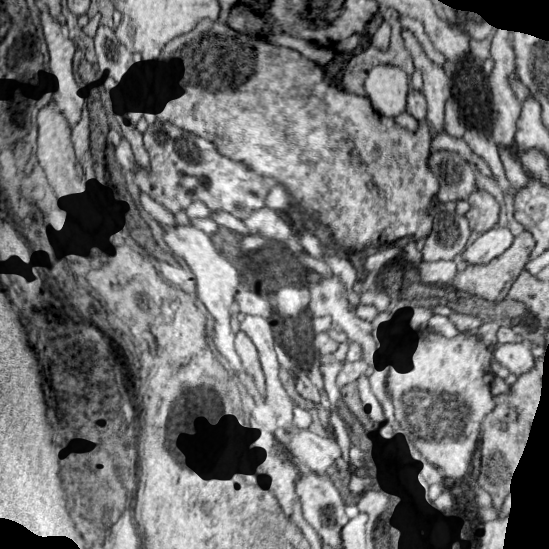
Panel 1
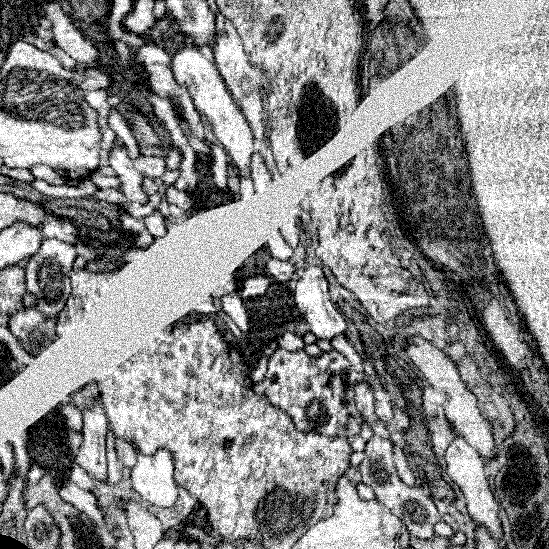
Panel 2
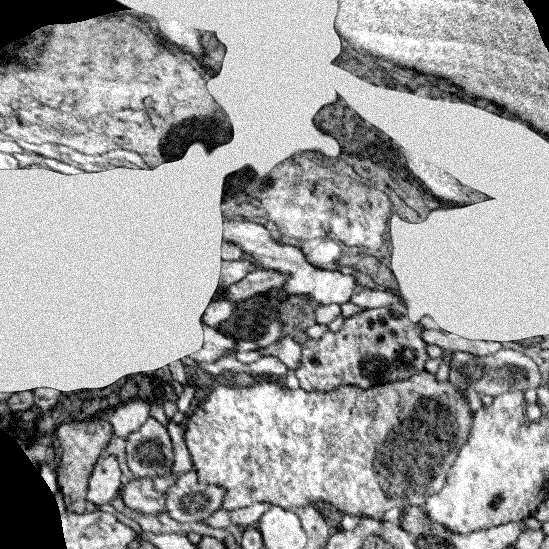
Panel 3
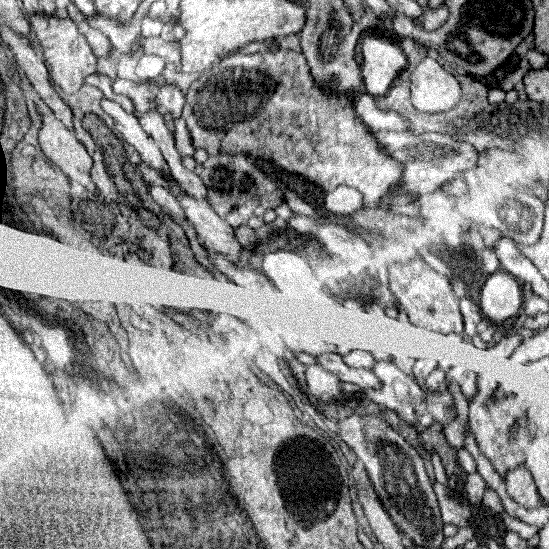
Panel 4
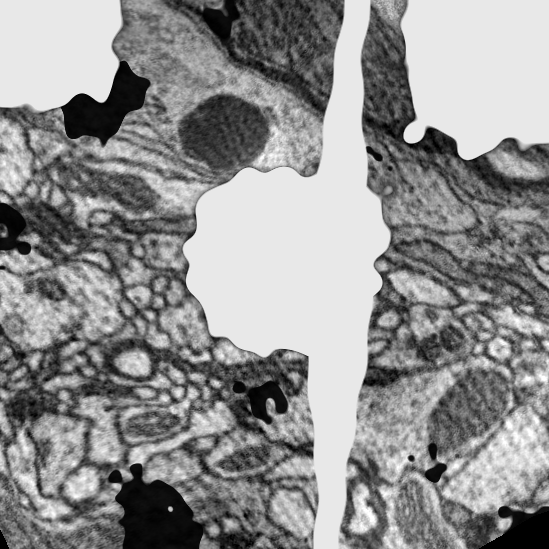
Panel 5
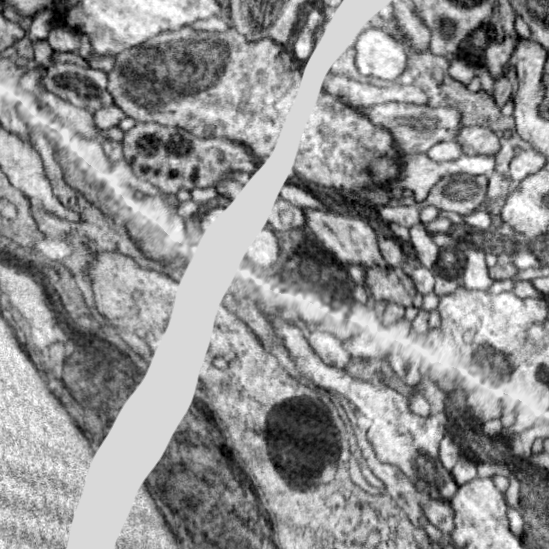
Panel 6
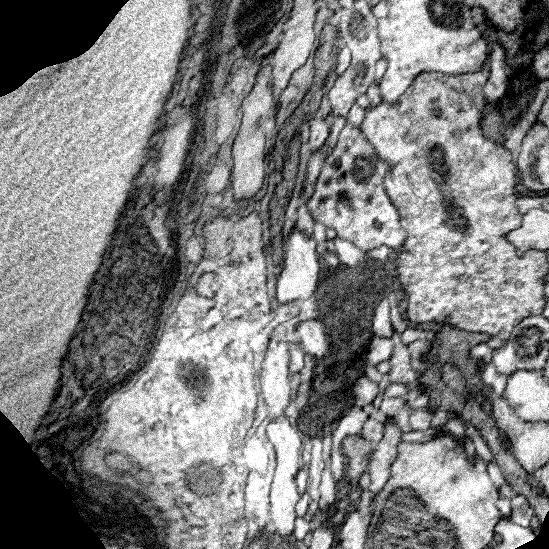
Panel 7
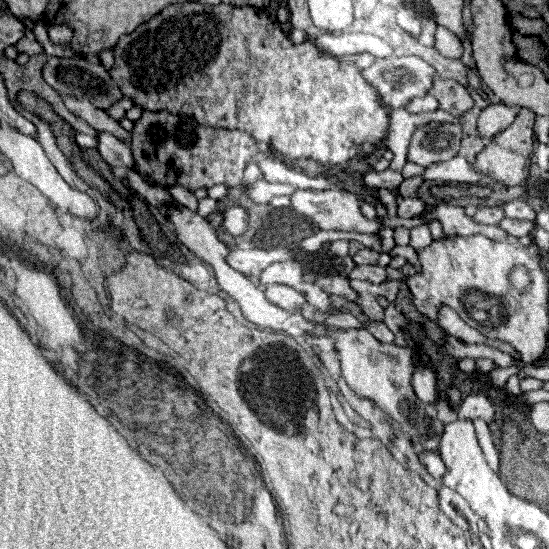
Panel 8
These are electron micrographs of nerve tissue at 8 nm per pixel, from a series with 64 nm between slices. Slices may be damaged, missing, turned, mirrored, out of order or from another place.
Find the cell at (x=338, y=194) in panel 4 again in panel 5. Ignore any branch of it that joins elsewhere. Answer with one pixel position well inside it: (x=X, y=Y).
(x=293, y=378)

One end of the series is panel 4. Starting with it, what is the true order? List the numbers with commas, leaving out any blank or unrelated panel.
4, 5, 6, 8, 3, 1, 2, 7

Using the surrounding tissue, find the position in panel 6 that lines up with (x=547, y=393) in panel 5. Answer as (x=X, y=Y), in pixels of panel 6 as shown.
(x=74, y=48)

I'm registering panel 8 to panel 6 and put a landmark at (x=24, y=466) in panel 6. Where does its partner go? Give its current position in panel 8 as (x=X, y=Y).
(x=40, y=450)

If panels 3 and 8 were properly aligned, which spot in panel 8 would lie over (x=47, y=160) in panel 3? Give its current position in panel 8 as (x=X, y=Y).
(x=418, y=442)

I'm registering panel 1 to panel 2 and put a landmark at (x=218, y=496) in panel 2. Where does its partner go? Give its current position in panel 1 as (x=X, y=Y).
(x=311, y=91)

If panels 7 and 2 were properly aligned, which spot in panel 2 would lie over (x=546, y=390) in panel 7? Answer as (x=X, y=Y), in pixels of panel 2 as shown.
(x=10, y=252)

